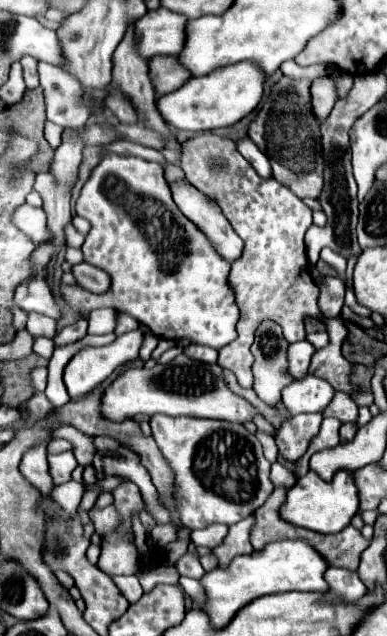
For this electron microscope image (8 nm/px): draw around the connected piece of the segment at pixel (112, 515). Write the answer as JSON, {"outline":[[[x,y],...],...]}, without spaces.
{"outline":[[[107,506],[103,510],[91,510],[89,518],[95,524],[95,532],[101,536],[109,534],[109,530],[115,530],[119,526],[119,516],[117,516],[113,506]]]}

